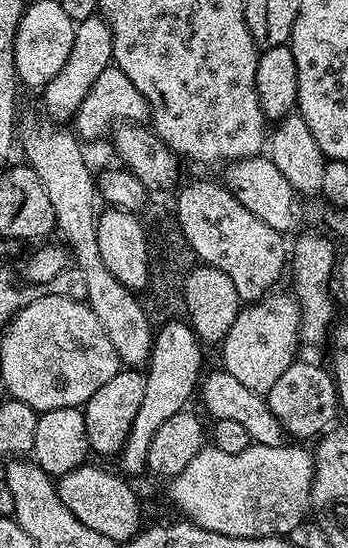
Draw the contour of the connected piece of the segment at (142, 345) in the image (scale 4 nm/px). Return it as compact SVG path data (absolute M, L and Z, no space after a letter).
M51 123L46 124L25 134L24 137L22 134L21 145L23 141L23 153L27 156L24 157L26 164L30 165L33 171L37 171L37 179L41 179L41 183L45 183L45 191L49 194L49 203L53 203L53 215L55 216L55 228L58 236L63 236L64 239L62 238L62 240L73 250L74 264L81 271L81 275L85 275L86 290L88 291L87 305L93 311L93 315L97 315L101 327L105 327L105 335L109 335L109 343L113 343L116 358L126 368L142 370L151 359L153 326L147 317L144 302L140 298L138 301L135 298L138 296L132 290L126 289L121 283L117 283L117 279L113 279L113 275L109 275L109 271L105 271L105 263L101 263L101 251L97 251L97 231L95 230L97 181L93 173L91 177L91 169L87 166L86 159L83 158L82 147L84 148L84 146L81 144L80 138L70 128L56 127Z

